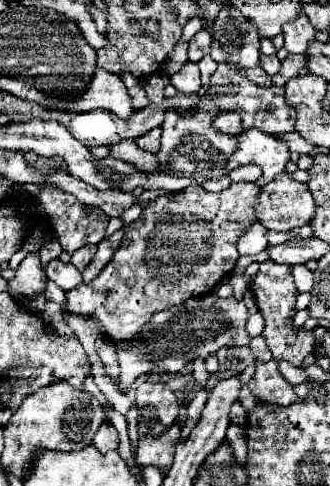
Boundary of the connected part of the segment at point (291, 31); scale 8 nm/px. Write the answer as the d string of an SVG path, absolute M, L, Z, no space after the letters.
M296 16L292 22L286 22L282 26L282 34L284 34L284 48L292 54L302 54L306 44L310 44L310 40L314 40L314 26L310 24L310 20L306 20L306 16Z

